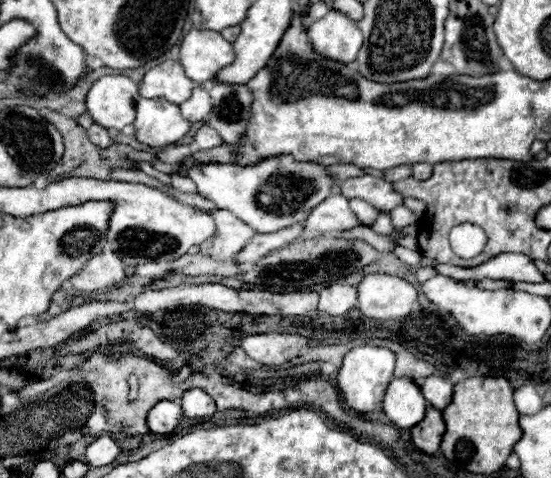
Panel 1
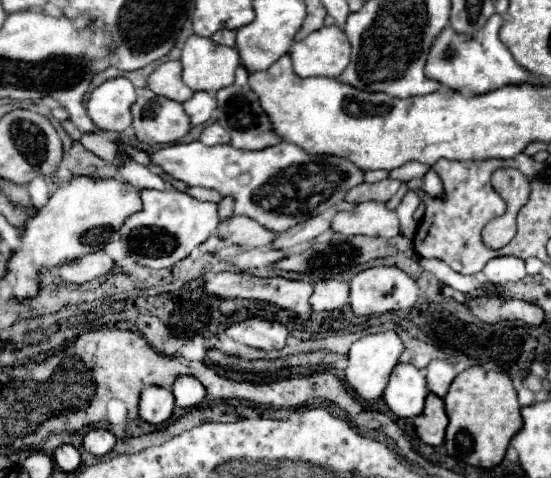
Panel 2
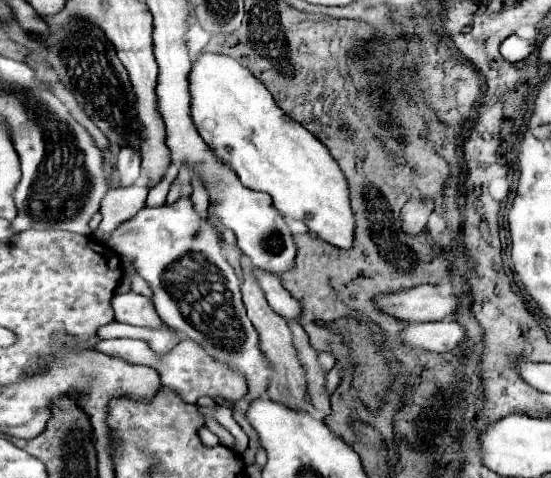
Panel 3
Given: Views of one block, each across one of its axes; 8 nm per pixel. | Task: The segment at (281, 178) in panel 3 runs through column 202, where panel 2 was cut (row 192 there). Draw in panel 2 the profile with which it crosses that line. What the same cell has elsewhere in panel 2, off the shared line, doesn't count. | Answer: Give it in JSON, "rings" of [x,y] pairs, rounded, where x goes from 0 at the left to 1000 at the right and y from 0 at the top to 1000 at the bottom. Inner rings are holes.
{"rings":[[[142,368],[131,372],[127,381],[120,381],[116,389],[102,393],[98,406],[91,410],[87,427],[69,439],[69,448],[62,456],[51,460],[47,481],[36,490],[40,502],[40,523],[29,527],[18,540],[15,552],[15,573],[11,586],[22,594],[22,615],[29,628],[44,628],[44,623],[62,623],[69,611],[69,590],[65,590],[65,573],[69,573],[69,556],[83,556],[83,561],[98,561],[105,552],[113,552],[116,544],[134,544],[142,536],[156,536],[163,527],[178,527],[189,523],[189,515],[203,502],[203,490],[211,481],[211,502],[218,502],[218,477],[229,464],[232,452],[240,452],[243,444],[258,439],[258,418],[254,418],[254,393],[240,389],[240,385],[225,385],[214,381],[207,372],[163,372],[163,368]]]}

